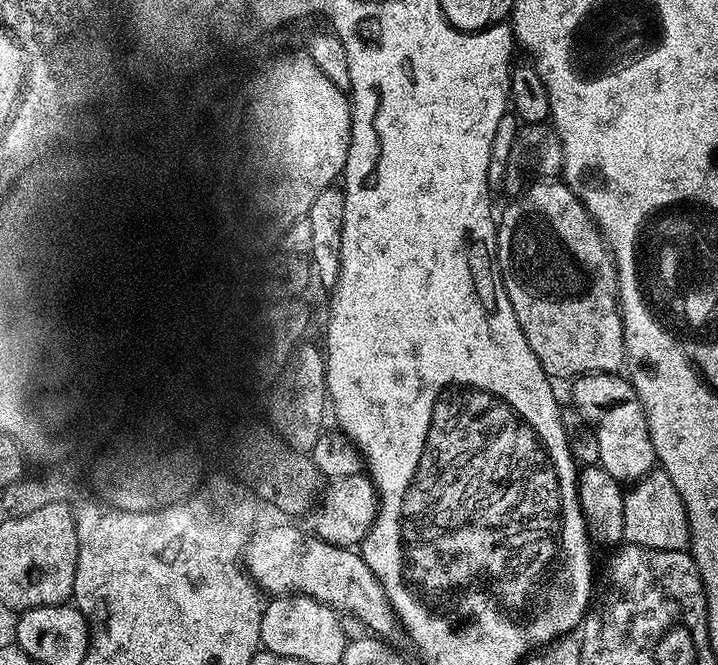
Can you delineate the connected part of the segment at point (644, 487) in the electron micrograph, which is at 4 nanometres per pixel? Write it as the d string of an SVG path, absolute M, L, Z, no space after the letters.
M653 469L643 479L631 485L623 504L623 541L648 549L680 550L689 547L689 520L685 503L663 469Z

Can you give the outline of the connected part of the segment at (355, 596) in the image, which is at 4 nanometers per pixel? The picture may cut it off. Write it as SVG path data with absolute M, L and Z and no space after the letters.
M276 524L273 528L263 528L261 527L253 535L246 553L248 575L256 581L261 590L273 597L289 594L313 596L323 604L329 604L341 614L356 612L357 618L362 623L368 624L367 631L382 640L391 641L392 636L401 635L402 627L400 621L396 619L396 611L393 610L392 603L386 598L386 590L378 582L374 570L366 566L364 557L359 551L351 547L327 544L311 531L303 532L302 529L295 528L292 524Z

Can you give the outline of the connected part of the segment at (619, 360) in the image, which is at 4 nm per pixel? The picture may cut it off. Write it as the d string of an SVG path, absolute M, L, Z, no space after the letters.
M540 178L504 213L499 213L496 260L500 264L500 277L510 298L510 306L514 306L514 318L518 318L518 326L522 326L526 342L530 342L530 350L534 350L538 362L542 362L542 370L549 378L567 381L591 372L619 373L620 367L625 367L624 319L620 317L616 263L612 260L600 227L580 197L572 192L563 179Z

